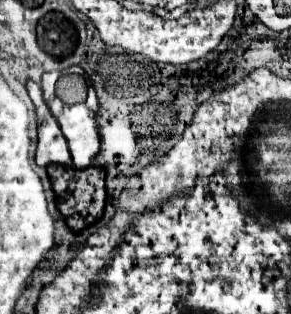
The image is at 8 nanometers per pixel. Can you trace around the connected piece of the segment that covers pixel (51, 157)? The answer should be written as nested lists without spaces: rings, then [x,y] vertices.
[[[28,82],[28,94],[36,106],[36,120],[38,120],[38,150],[36,150],[36,164],[38,166],[48,166],[48,164],[62,164],[62,166],[70,166],[72,158],[70,158],[70,150],[68,150],[68,142],[56,122],[56,118],[52,116],[52,112],[48,110],[44,98],[42,98],[42,90],[36,82]]]

